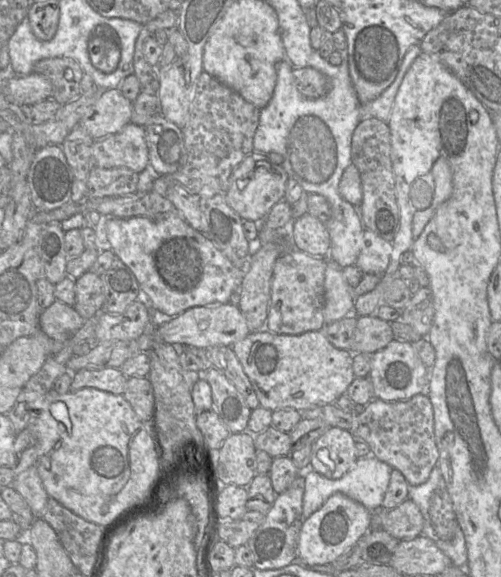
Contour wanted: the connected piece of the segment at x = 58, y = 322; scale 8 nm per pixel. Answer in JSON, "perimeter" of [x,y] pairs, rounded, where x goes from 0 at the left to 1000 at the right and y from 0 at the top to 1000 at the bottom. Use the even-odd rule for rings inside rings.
{"perimeter":[[[110,520],[96,534],[82,539],[78,570],[98,586],[130,594],[142,581],[160,570],[170,553],[146,530]]]}

